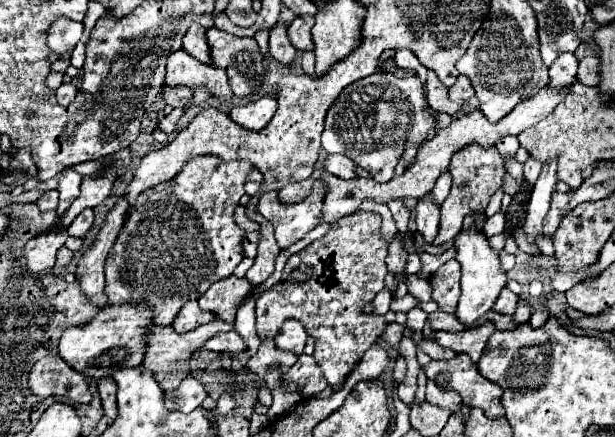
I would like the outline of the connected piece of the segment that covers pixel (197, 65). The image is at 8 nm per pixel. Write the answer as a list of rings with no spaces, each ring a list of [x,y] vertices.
[[[177,50],[175,54],[169,54],[165,84],[171,88],[187,86],[191,90],[207,88],[211,90],[211,96],[219,98],[221,102],[229,102],[233,98],[231,86],[223,70],[195,60],[185,50]]]

